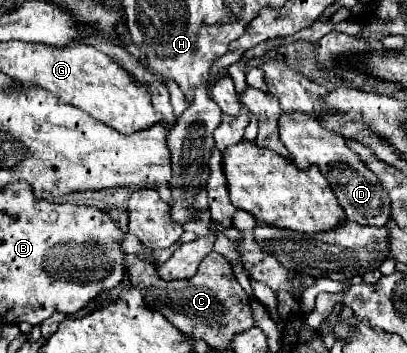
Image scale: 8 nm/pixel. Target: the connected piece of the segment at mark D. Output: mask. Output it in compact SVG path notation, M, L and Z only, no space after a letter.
M282 113L280 121L280 141L294 157L294 163L300 169L308 169L310 165L316 165L322 175L332 185L342 209L346 211L348 221L360 223L360 225L376 225L384 227L390 221L390 197L382 189L382 183L378 177L366 167L366 163L356 155L352 149L348 149L346 141L334 133L324 129L314 117L306 117L306 113Z

